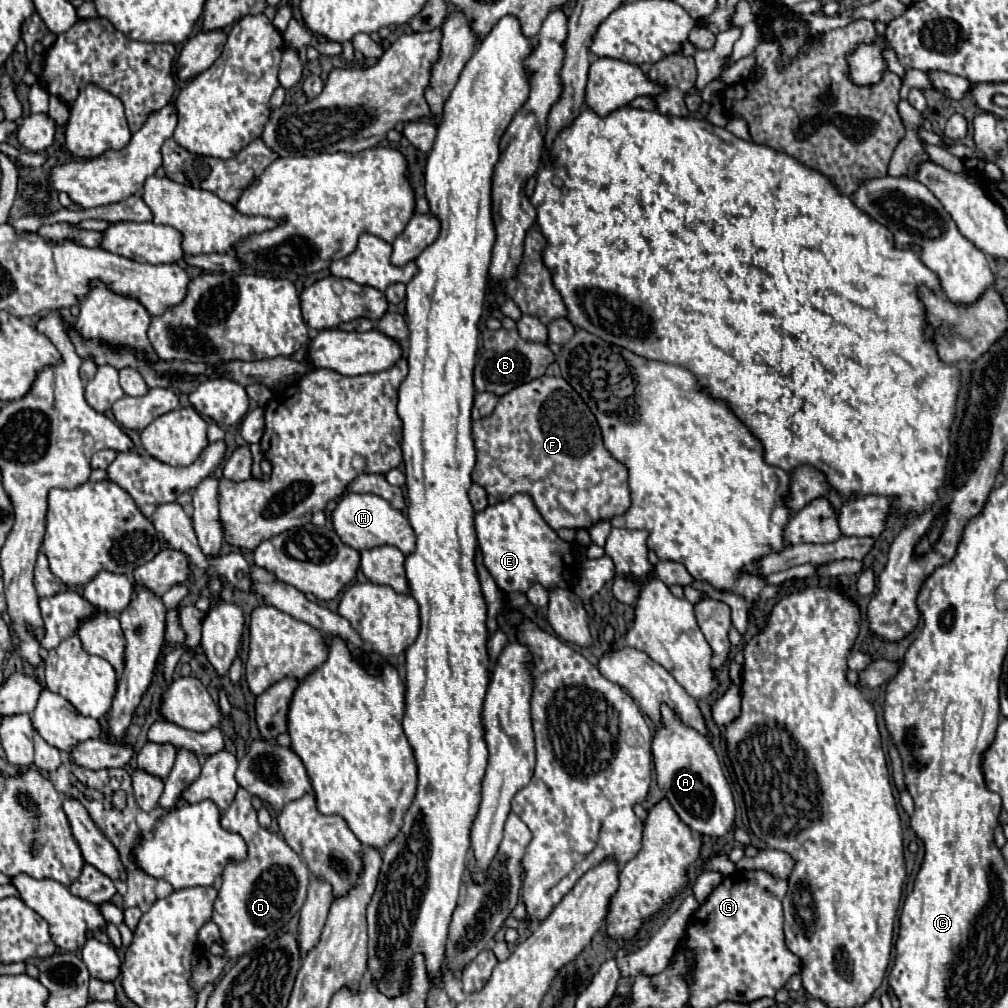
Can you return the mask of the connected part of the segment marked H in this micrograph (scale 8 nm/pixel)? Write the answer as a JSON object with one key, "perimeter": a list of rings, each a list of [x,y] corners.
{"perimeter":[[[347,493],[341,497],[337,509],[333,511],[333,527],[343,543],[357,551],[373,549],[379,545],[393,545],[401,553],[409,555],[415,551],[415,535],[409,525],[409,519],[393,509],[389,501],[377,497],[377,495],[359,495],[359,493]]]}

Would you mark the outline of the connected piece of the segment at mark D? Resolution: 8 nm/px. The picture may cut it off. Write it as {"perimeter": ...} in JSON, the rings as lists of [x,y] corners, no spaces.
{"perimeter":[[[245,789],[237,791],[235,801],[221,817],[221,825],[227,831],[239,833],[245,839],[249,847],[249,855],[245,861],[241,863],[231,861],[225,867],[223,883],[219,887],[213,905],[213,923],[217,923],[221,931],[225,953],[221,957],[215,957],[208,951],[202,952],[191,973],[191,987],[195,989],[195,993],[199,993],[207,983],[213,983],[221,975],[227,961],[241,957],[257,941],[263,941],[265,937],[281,929],[305,903],[307,885],[309,885],[307,865],[299,859],[299,855],[281,839],[279,834],[267,831],[257,823],[257,811],[253,809],[251,795]]]}

